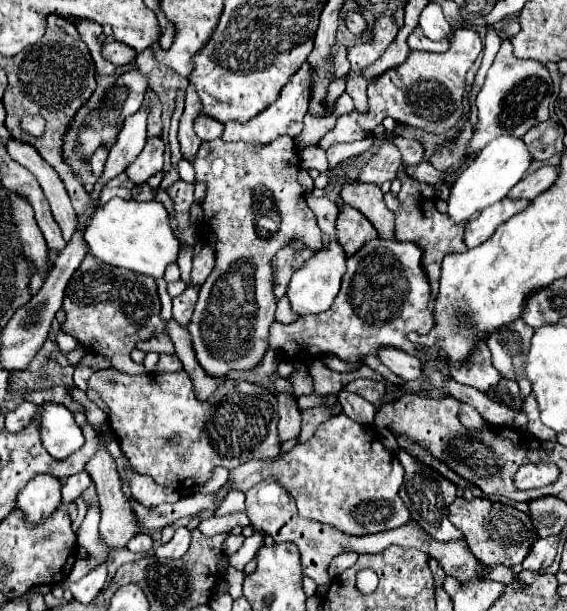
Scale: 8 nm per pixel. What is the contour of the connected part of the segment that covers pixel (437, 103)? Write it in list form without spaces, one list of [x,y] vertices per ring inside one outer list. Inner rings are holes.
[[[458,28],[456,40],[444,54],[428,54],[428,52],[410,52],[408,60],[378,80],[368,84],[370,104],[368,112],[350,112],[336,120],[336,128],[318,142],[322,150],[328,150],[332,144],[338,142],[354,142],[362,140],[364,132],[374,130],[382,124],[386,116],[394,118],[400,124],[410,128],[420,128],[430,134],[446,134],[450,126],[454,126],[454,110],[464,108],[464,94],[466,94],[466,72],[474,66],[476,58],[484,50],[480,34],[474,28]]]

